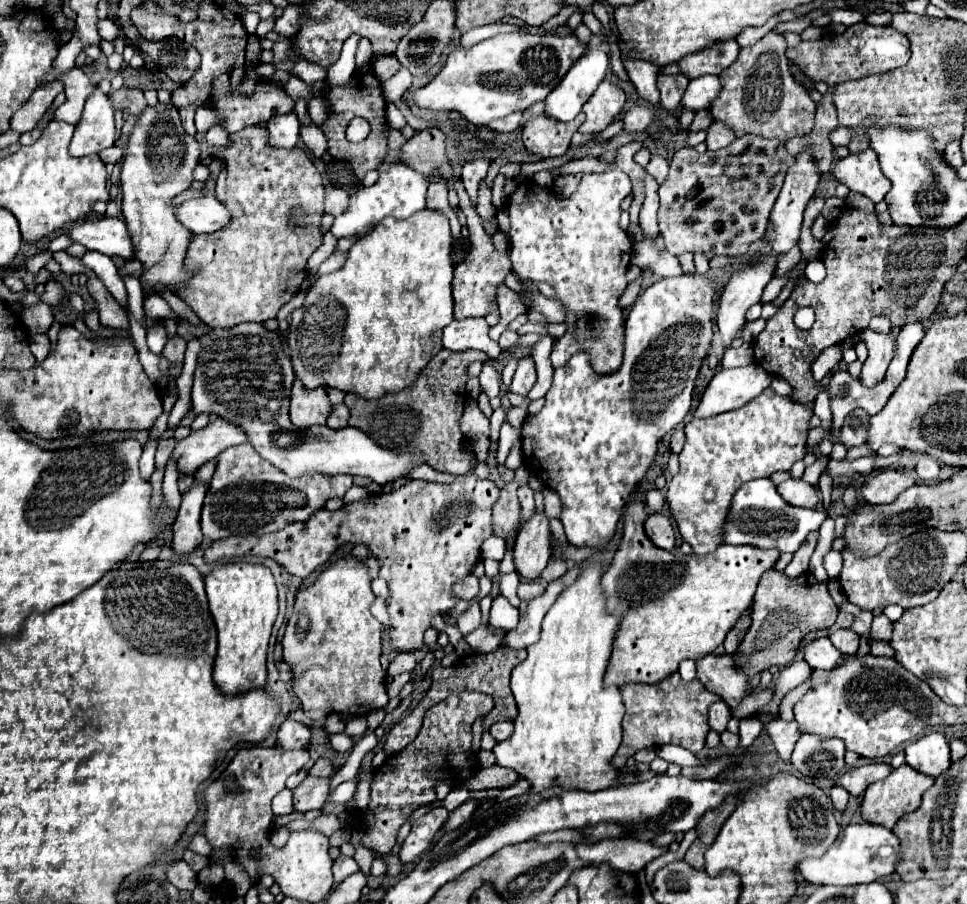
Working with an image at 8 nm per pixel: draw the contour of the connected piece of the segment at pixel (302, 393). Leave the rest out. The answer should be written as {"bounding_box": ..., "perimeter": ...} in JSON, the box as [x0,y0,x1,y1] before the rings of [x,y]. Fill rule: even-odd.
{"bounding_box":[290,378,330,428],"perimeter":[[[296,378],[292,384],[290,396],[290,420],[296,428],[310,428],[312,424],[324,424],[330,414],[330,400],[324,388],[306,390],[304,384]]]}

